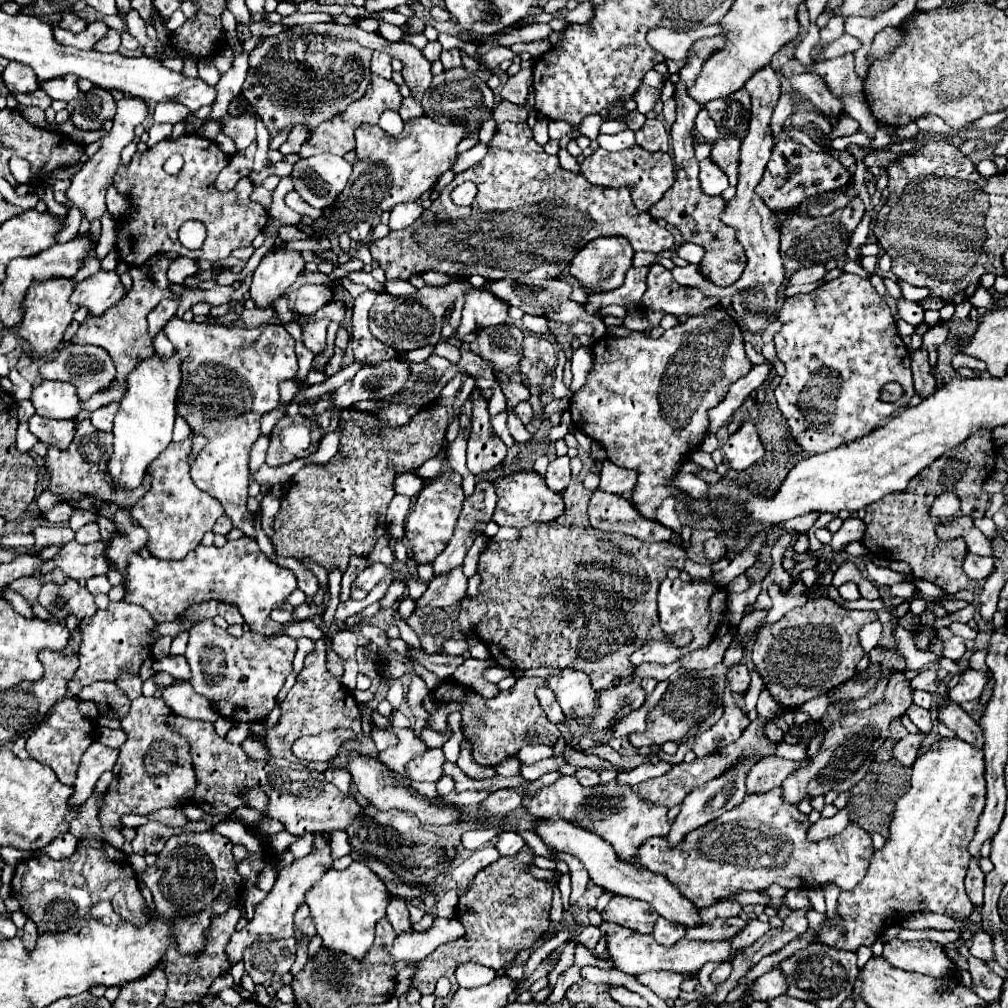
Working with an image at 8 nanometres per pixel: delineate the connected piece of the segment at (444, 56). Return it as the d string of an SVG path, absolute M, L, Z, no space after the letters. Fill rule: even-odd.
M452 48L451 50L442 50L440 54L440 60L444 64L445 70L462 66L462 58L458 48Z

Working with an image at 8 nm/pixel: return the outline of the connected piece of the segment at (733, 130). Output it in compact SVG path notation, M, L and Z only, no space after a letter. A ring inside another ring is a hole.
M740 88L722 100L712 100L704 106L720 130L720 138L744 138L750 118L750 94Z

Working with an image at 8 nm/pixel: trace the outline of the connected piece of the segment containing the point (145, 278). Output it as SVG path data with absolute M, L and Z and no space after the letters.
M130 266L128 268L130 276L132 276L132 288L128 290L128 294L124 294L124 298L112 306L112 310L108 310L108 314L102 314L100 318L86 318L78 332L72 336L74 344L94 344L100 346L104 350L108 350L108 354L112 354L112 362L116 362L116 382L112 382L112 386L108 386L108 390L102 390L100 394L94 394L92 398L88 398L82 406L82 410L98 410L102 406L106 406L108 402L120 402L124 392L126 392L126 374L140 364L142 358L152 356L154 346L152 346L152 338L148 334L148 324L146 324L146 316L148 312L164 298L172 298L170 290L158 288L150 276L144 272L142 266Z

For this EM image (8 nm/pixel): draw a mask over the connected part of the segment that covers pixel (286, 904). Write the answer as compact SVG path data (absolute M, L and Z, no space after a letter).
M320 832L314 836L314 850L312 854L294 860L290 866L282 868L278 872L278 880L274 884L274 888L268 892L268 896L258 904L258 908L254 910L254 918L240 930L234 932L228 946L226 946L226 958L230 962L230 968L234 964L238 964L242 960L242 952L244 948L248 948L250 944L254 944L256 940L280 940L280 938L290 938L294 934L294 912L298 906L304 904L304 896L306 892L322 878L324 868L332 868L332 856L330 856L330 832Z

